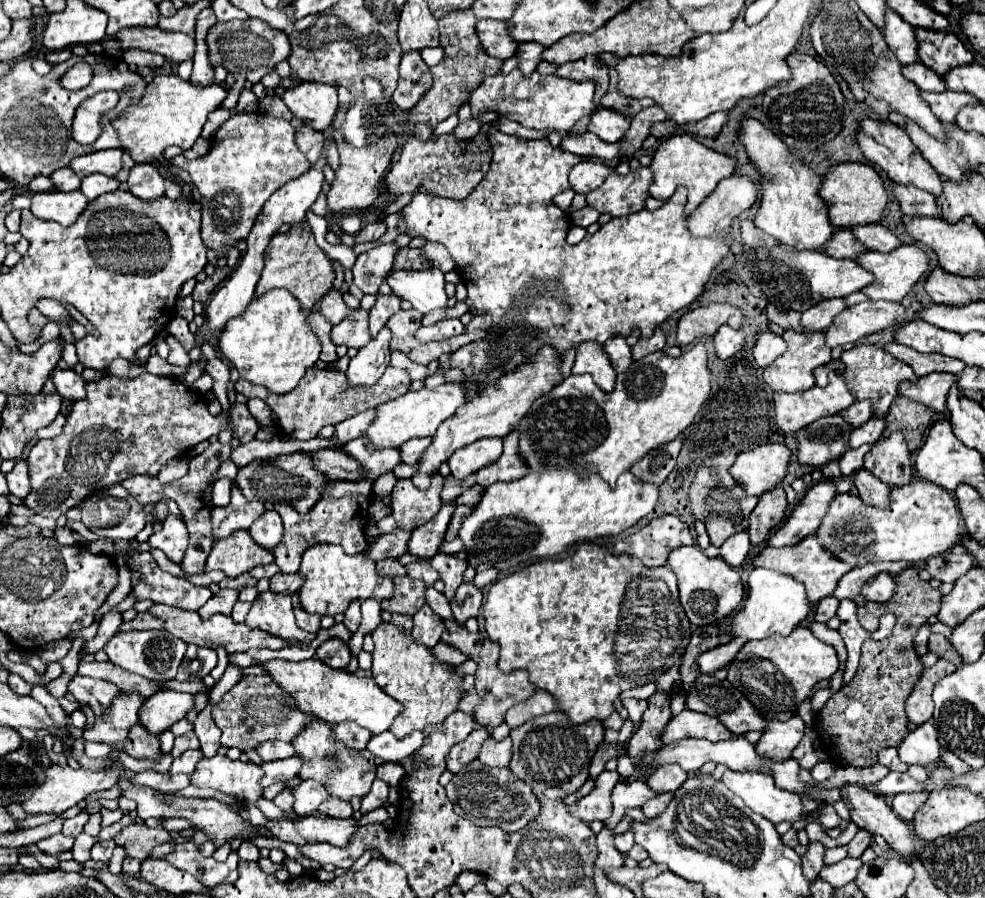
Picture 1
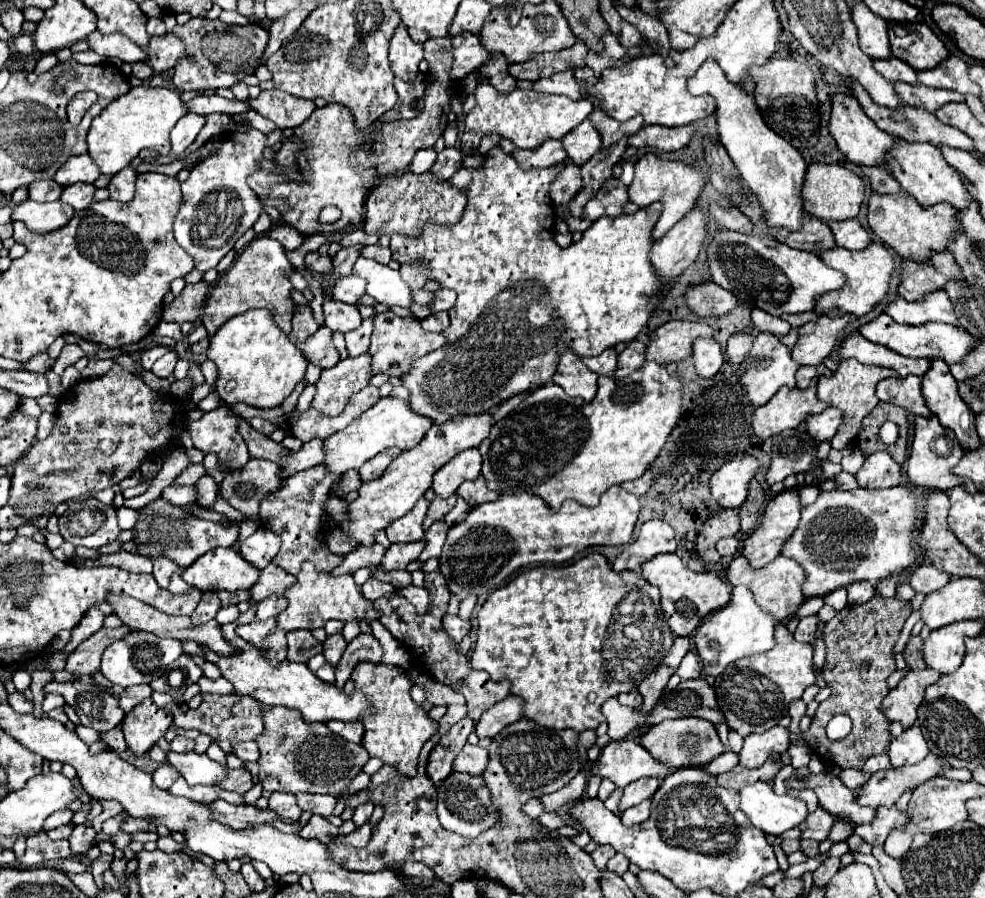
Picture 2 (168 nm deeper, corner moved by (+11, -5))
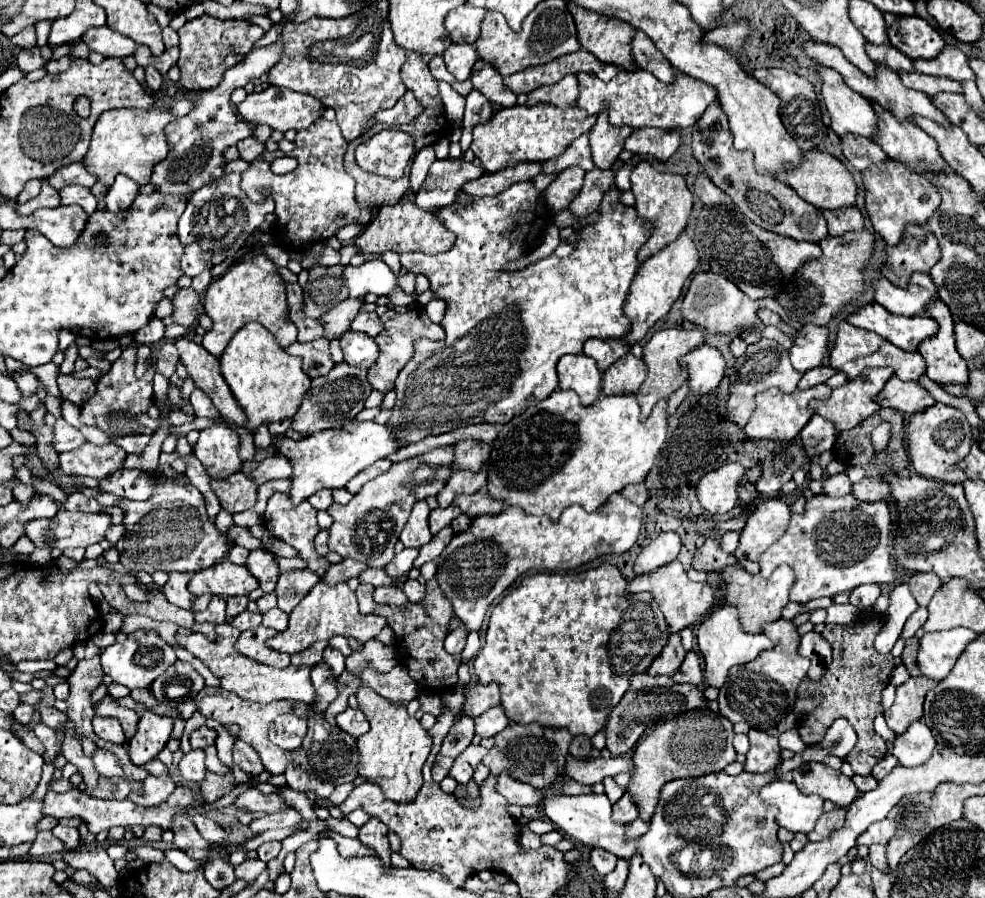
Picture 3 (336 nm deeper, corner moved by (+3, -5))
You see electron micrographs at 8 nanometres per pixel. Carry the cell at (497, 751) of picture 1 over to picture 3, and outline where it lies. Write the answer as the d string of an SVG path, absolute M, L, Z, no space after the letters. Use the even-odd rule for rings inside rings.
M470 744L470 746L458 756L458 760L454 762L454 766L452 766L452 770L450 770L450 776L452 776L456 782L460 782L460 784L470 782L472 776L474 776L474 772L476 772L476 766L482 762L482 758L484 758L486 754L488 754L488 750L486 750L484 746L474 746L474 744Z

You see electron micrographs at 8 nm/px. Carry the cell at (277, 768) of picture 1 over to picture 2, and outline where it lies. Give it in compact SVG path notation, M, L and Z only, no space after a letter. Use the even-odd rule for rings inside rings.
M228 768L228 776L224 776L224 780L220 782L220 788L244 794L252 788L252 774L248 770L230 770Z

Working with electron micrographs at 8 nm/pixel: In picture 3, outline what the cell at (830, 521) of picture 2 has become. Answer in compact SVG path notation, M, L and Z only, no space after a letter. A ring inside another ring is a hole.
M812 496L802 514L792 514L788 532L760 556L760 574L770 576L780 564L792 566L796 582L790 592L792 602L808 602L822 596L852 592L862 584L892 584L900 576L894 562L892 516L888 500L860 502L856 496Z

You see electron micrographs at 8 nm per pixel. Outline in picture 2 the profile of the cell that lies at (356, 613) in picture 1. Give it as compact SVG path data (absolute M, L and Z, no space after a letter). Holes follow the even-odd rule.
M334 634L334 636L326 638L322 654L324 654L324 658L328 658L328 664L336 666L338 660L340 660L340 656L342 656L342 652L344 652L344 648L346 648L344 636L342 634Z

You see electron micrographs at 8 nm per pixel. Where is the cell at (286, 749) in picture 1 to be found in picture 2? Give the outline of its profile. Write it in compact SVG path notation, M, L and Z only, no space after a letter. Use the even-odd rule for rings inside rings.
M256 742L234 744L234 746L232 746L232 754L234 754L234 756L238 756L240 760L244 760L244 762L256 762L256 760L258 760L258 756L260 756Z

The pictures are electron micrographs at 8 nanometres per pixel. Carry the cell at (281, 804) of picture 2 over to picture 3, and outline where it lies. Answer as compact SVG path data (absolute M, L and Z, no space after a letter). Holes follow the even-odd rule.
M286 808L286 810L274 812L274 814L264 814L258 820L252 820L250 830L252 832L264 832L268 828L290 828L290 826L296 826L300 822L302 822L300 812L296 808Z

